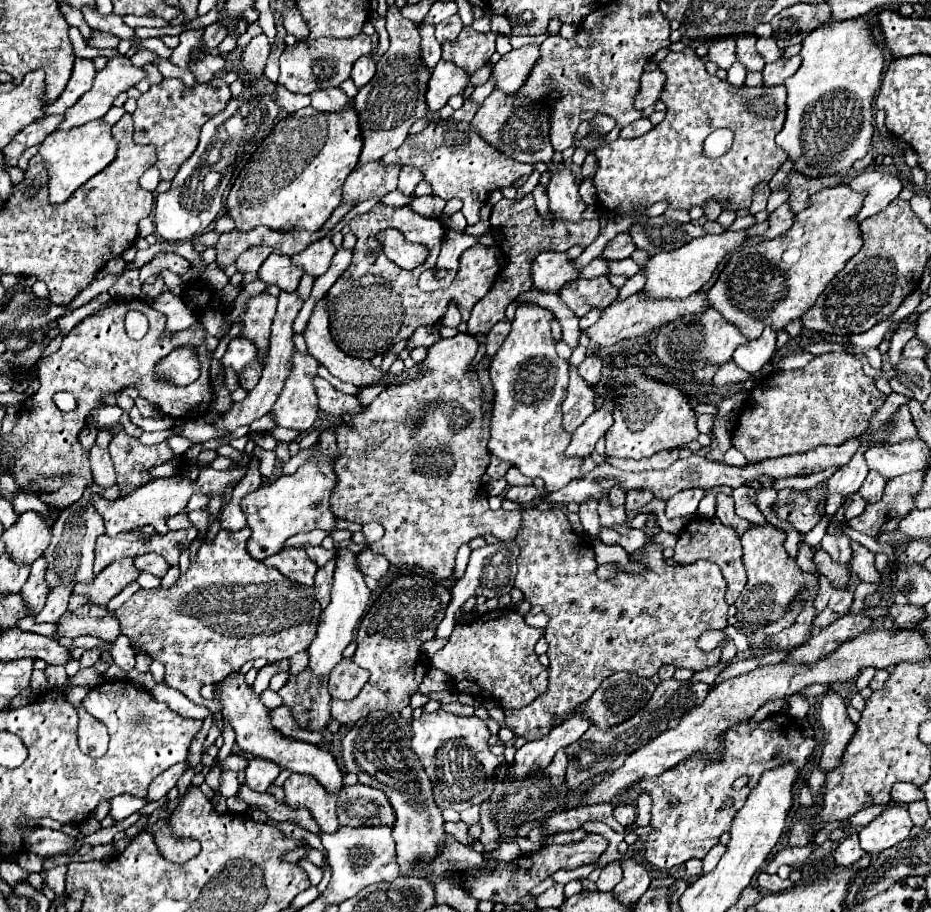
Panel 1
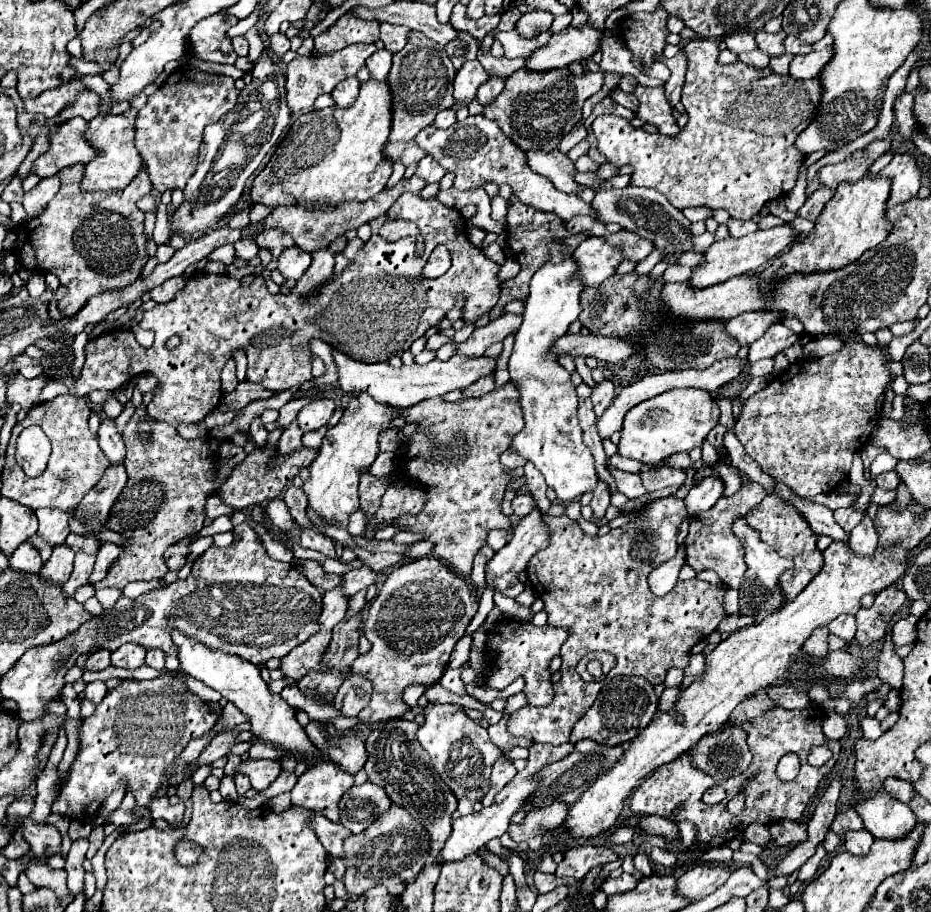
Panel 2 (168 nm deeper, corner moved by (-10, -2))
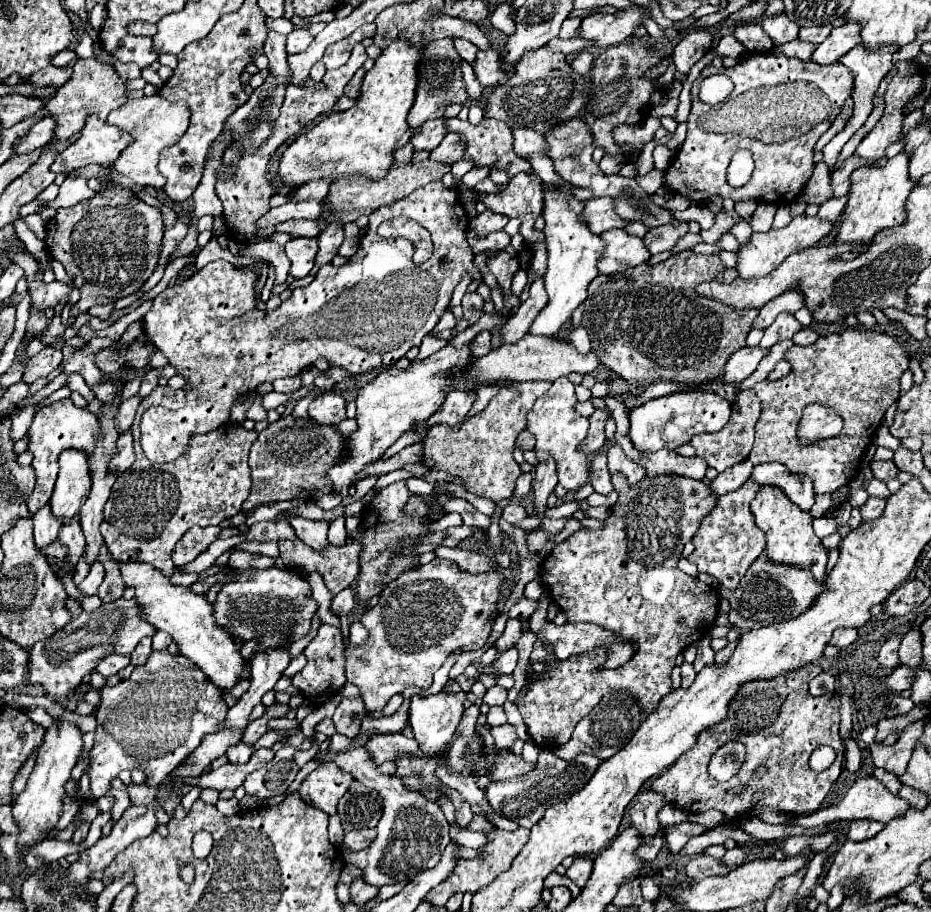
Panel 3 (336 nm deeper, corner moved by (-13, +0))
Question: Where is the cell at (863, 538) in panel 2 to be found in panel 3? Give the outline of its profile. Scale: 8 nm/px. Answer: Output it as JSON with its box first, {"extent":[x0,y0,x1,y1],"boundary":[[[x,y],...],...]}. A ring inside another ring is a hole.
{"extent":[860,497,886,523],"boundary":[[[868,497],[868,501],[862,505],[860,513],[862,513],[862,523],[866,521],[872,521],[876,517],[880,517],[880,513],[884,511],[884,505],[886,501],[884,499],[878,499],[878,497]]]}

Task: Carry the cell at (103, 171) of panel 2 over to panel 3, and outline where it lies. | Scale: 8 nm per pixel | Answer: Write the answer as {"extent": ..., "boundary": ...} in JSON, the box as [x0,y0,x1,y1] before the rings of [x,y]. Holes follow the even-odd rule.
{"extent":[106,95,190,189],"boundary":[[[150,95],[150,97],[142,97],[142,99],[132,99],[132,101],[124,103],[120,109],[114,109],[108,115],[106,123],[112,123],[112,125],[120,127],[122,131],[126,131],[126,133],[130,133],[134,137],[134,141],[114,161],[114,169],[120,175],[130,177],[136,185],[152,185],[156,189],[164,187],[166,179],[156,169],[158,153],[166,145],[172,145],[174,141],[178,141],[178,137],[182,137],[182,133],[188,129],[188,119],[190,119],[190,111],[186,109],[184,101],[170,103],[170,101],[160,99],[158,95]]]}

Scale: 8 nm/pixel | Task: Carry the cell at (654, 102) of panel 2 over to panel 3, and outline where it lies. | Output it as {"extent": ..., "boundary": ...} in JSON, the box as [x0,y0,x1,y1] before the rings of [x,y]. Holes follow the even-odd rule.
{"extent":[654,143,674,171],"boundary":[[[658,143],[658,145],[654,147],[654,167],[656,167],[656,169],[660,169],[660,171],[668,169],[672,159],[674,159],[674,151],[668,149],[664,143]]]}

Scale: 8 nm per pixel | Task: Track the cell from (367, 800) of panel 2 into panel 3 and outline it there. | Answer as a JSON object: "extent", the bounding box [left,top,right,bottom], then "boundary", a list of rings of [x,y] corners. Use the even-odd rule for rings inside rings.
{"extent":[338,781,382,831],"boundary":[[[352,781],[350,789],[338,803],[338,815],[344,831],[376,827],[382,813],[382,797],[374,789],[366,789],[360,781]]]}

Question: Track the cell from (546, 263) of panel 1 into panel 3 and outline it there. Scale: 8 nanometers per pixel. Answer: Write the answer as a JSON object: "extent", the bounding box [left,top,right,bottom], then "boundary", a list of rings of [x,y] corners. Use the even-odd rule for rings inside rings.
{"extent":[598,229,650,275],"boundary":[[[610,229],[600,235],[604,241],[604,251],[598,261],[598,271],[602,275],[622,273],[640,263],[646,263],[650,253],[640,237],[628,235],[624,229]]]}

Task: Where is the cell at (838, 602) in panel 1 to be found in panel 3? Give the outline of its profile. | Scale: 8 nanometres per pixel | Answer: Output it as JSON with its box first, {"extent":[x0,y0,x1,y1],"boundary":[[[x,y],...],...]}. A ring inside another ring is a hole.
{"extent":[830,627,858,649],"boundary":[[[840,627],[834,631],[832,639],[830,639],[830,645],[836,645],[840,649],[848,647],[854,639],[858,637],[858,629],[852,629],[852,627]]]}

